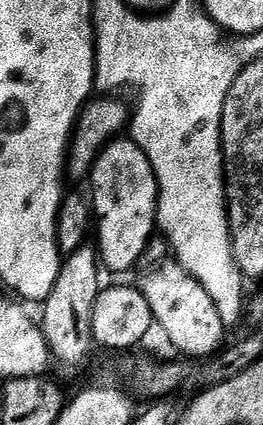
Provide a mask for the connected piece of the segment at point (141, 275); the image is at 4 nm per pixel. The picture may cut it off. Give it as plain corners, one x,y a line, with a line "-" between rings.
153,236
148,242
136,260
134,276
136,290
150,303
155,328
164,332
165,339
180,352
177,354
188,359
208,359
221,352
226,318
218,315
218,307
206,295
206,287
185,271
163,236

